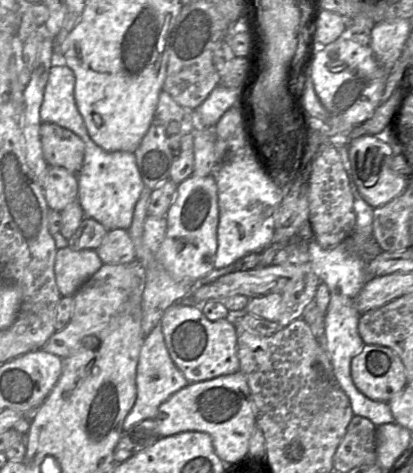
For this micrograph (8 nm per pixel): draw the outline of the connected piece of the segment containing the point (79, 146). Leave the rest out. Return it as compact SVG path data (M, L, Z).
M42 122L39 133L46 163L78 174L85 155L83 140L71 130L52 122Z

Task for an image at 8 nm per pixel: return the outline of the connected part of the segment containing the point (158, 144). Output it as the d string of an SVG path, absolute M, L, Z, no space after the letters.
M165 90L160 92L151 125L134 152L140 175L147 189L152 190L170 178L171 167L179 153L182 137L194 132L192 111L177 104Z

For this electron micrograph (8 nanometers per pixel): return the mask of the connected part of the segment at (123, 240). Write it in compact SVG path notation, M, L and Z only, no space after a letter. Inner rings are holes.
M109 230L95 250L104 264L136 264L133 241L127 230Z

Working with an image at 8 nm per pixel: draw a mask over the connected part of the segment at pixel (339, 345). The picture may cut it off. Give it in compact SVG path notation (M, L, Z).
M311 235L301 238L304 240L305 254L308 262L311 263L312 270L318 276L320 282L325 283L330 291L330 302L325 314L325 332L322 346L329 355L335 379L348 396L354 415L365 417L376 426L394 423L395 419L388 403L371 400L362 394L354 385L350 373L352 358L360 353L365 345L358 332L361 314L355 308L354 300L367 282L370 281L369 261L357 254L350 254L344 247L344 241L332 249L325 249L314 239L311 239Z

